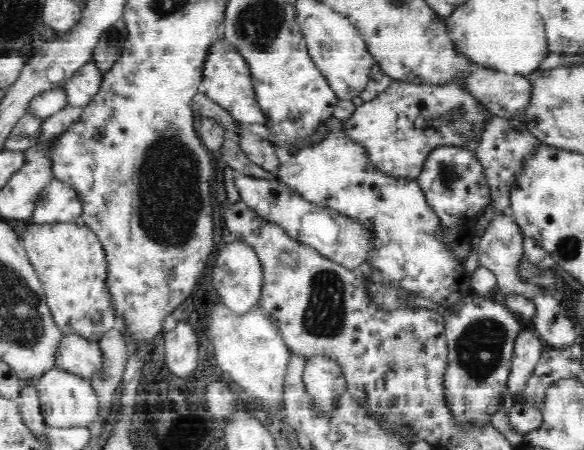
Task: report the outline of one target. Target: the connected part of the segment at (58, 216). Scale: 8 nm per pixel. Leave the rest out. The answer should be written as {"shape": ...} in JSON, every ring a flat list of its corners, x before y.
{"shape":[[54,178,40,193,30,223,55,224,77,222,82,203,74,188]]}

